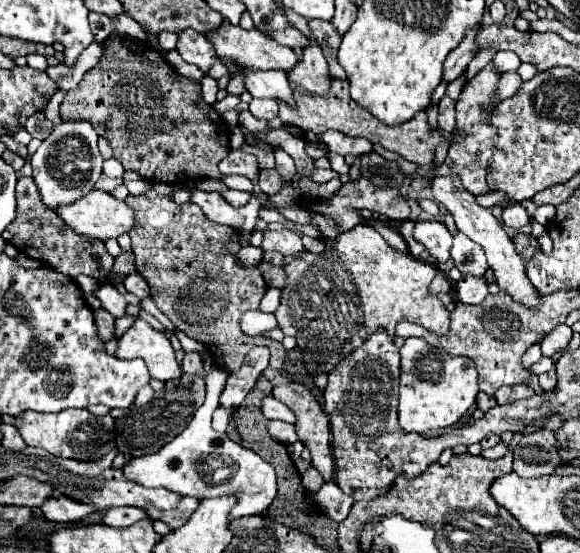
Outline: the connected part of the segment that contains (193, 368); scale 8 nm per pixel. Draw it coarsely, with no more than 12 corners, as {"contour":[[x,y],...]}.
{"contour":[[186,353],[182,371],[188,375],[204,377],[202,357]]}

